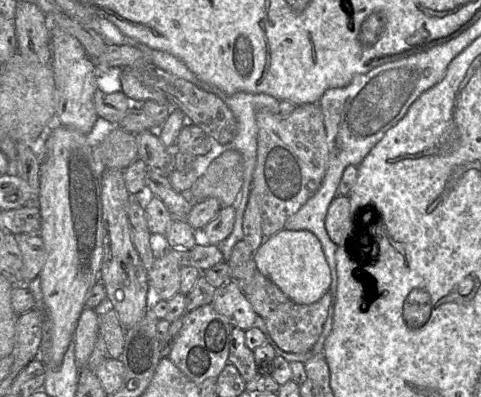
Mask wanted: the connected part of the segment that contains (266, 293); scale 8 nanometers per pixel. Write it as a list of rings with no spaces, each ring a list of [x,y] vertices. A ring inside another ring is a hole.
[[[256,269],[246,292],[243,292],[255,313],[262,317],[272,339],[280,349],[290,353],[304,353],[318,340],[331,304],[330,284],[322,297],[309,305],[291,301],[270,279]]]

